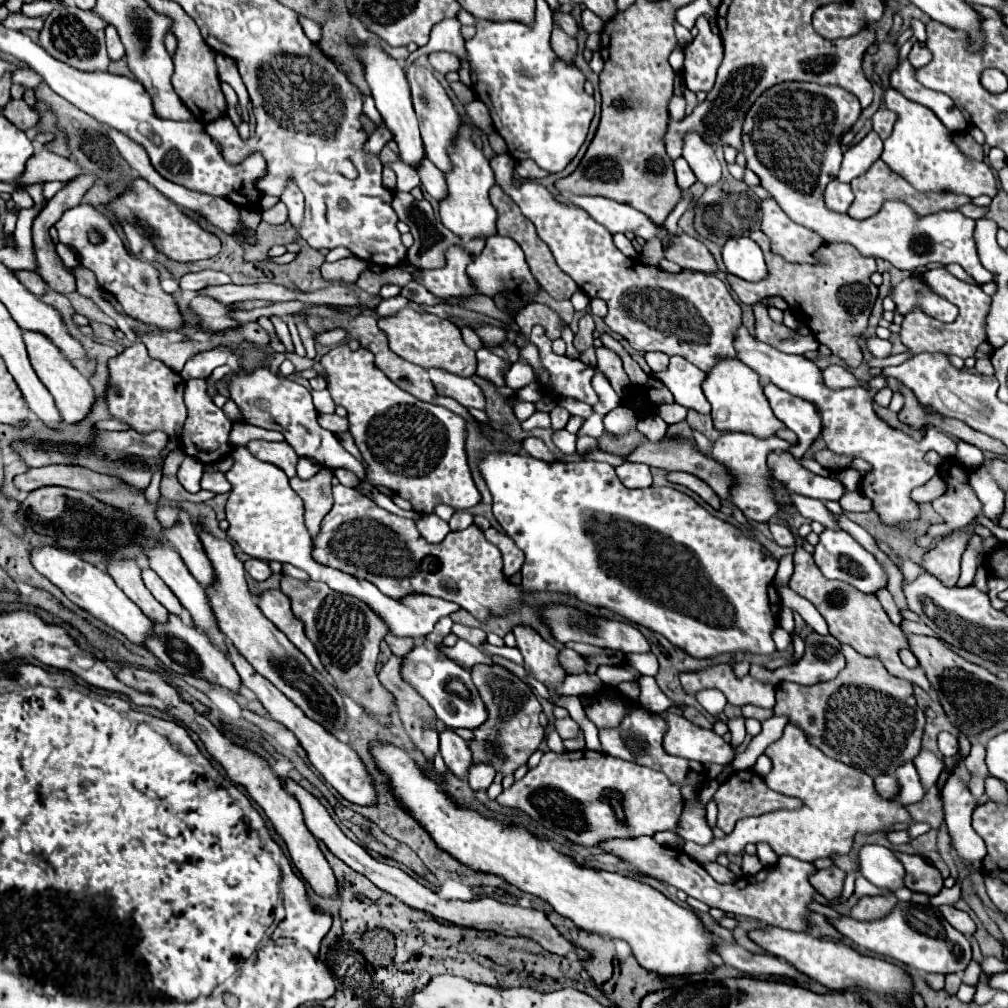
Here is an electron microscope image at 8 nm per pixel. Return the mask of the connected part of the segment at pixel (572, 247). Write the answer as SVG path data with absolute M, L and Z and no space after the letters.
M500 154L490 160L494 170L496 184L520 206L522 214L536 226L536 232L544 244L552 250L552 256L560 270L568 274L578 288L588 298L602 298L608 304L608 314L604 316L606 326L628 340L628 344L638 352L664 352L668 356L682 356L700 370L710 370L718 358L736 358L732 340L734 330L742 324L742 310L730 296L726 284L716 274L682 270L678 274L668 274L658 266L642 264L638 258L626 258L612 242L612 234L604 230L596 220L588 216L588 212L580 210L572 204L562 204L556 196L534 181L523 181L520 186L514 186L514 158L510 154Z

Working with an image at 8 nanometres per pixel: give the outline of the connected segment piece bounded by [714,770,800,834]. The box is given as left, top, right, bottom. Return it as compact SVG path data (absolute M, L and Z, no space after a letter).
M742 770L742 772L734 772L714 794L716 806L718 806L718 826L730 834L736 826L736 822L740 818L746 816L760 816L766 814L770 810L778 810L778 808L800 808L800 802L796 798L786 798L774 790L770 790L764 780L760 776L756 776L756 772L750 770Z

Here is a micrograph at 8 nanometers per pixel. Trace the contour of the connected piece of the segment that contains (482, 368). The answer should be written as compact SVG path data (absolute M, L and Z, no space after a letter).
M480 348L476 352L476 358L478 358L476 374L480 378L492 382L494 386L504 386L504 374L506 374L506 368L510 368L510 366L502 358L492 354L490 350L486 350L486 348Z

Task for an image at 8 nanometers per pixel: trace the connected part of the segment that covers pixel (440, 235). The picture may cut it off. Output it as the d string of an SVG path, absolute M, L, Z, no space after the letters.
M394 192L392 208L396 210L398 218L410 226L410 232L414 236L414 244L408 250L410 264L414 264L418 268L442 268L444 266L444 252L454 244L462 244L462 240L456 234L452 234L448 228L442 226L442 222L436 220L434 210L428 200L416 200L410 192Z

